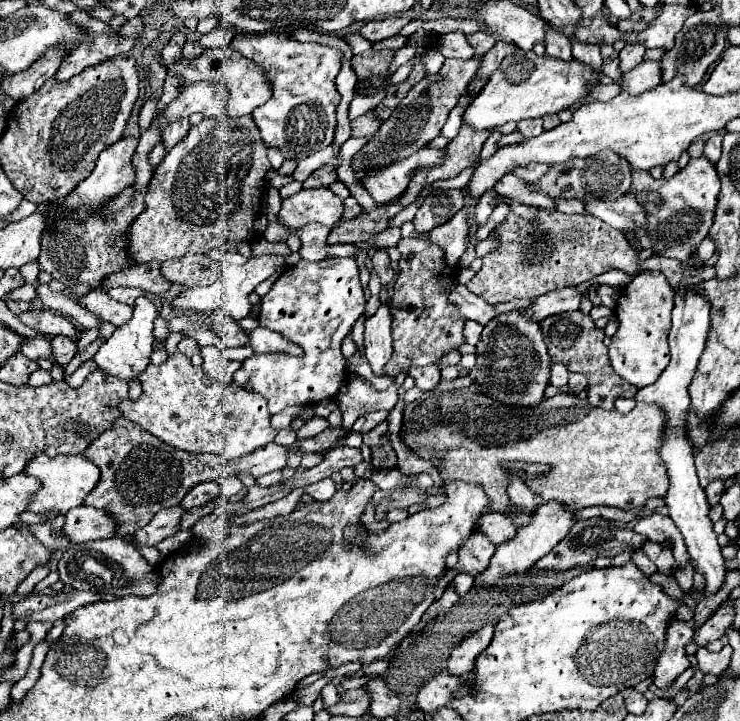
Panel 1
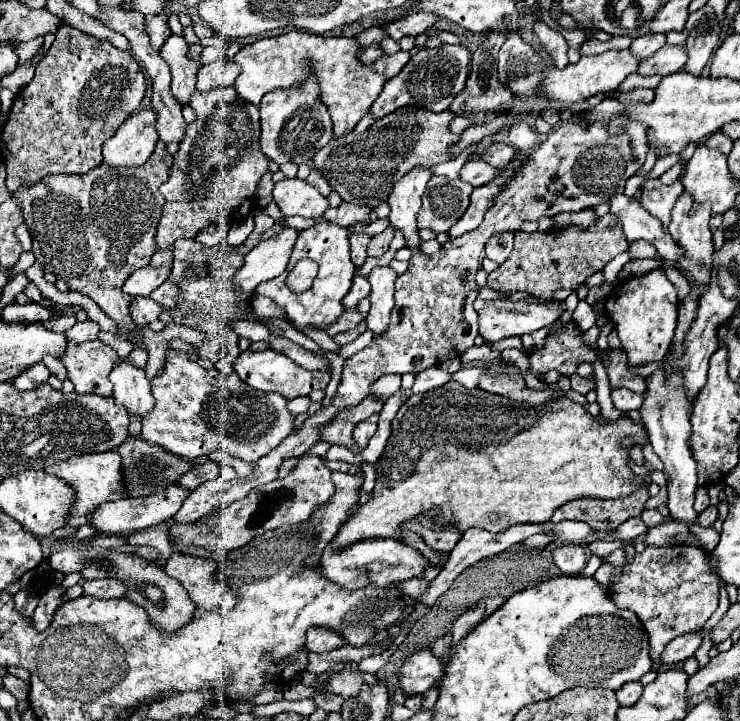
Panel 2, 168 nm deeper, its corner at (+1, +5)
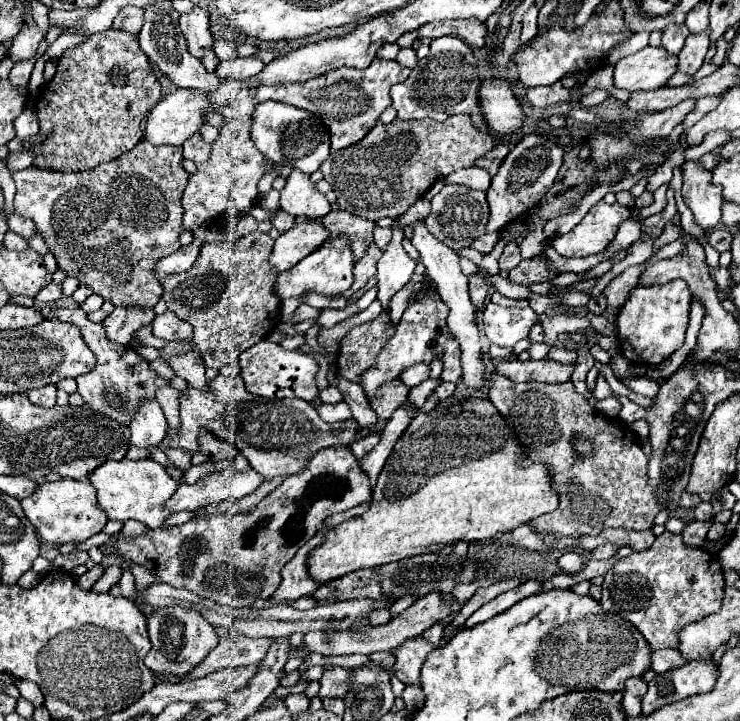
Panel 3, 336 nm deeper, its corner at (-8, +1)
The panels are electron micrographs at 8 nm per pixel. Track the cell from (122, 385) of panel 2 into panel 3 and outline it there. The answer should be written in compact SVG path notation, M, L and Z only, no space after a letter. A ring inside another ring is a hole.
M157 400L143 402L139 412L135 414L133 422L129 424L129 428L131 428L131 444L133 446L145 448L145 450L159 446L167 432L167 420L165 420L163 410L157 404Z

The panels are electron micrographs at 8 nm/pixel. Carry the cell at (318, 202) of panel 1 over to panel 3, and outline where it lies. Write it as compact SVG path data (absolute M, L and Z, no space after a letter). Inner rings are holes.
M291 170L291 174L287 176L287 184L281 190L281 210L299 218L317 220L331 212L331 204L315 188L307 174Z

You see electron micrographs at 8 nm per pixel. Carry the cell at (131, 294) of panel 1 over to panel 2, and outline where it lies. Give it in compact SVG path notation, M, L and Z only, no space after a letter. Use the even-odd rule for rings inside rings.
M140 268L136 270L122 286L122 290L130 296L150 296L168 276L170 272L166 270L154 270L154 268Z

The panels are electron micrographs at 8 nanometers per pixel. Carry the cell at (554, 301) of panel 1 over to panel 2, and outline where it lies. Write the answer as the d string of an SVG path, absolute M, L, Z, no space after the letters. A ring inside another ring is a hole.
M476 300L474 308L478 312L478 326L480 326L480 334L484 336L484 340L500 340L506 336L522 336L526 332L534 332L540 330L548 324L552 324L554 320L558 320L558 316L562 314L562 302L558 300L548 300L548 302L512 302L512 300Z

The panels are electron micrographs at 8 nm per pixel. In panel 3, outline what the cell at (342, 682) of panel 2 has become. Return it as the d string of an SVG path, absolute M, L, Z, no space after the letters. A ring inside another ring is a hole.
M331 666L323 672L319 684L321 684L321 690L319 690L319 698L343 698L345 696L345 690L349 688L349 670L347 668L341 668L341 666Z

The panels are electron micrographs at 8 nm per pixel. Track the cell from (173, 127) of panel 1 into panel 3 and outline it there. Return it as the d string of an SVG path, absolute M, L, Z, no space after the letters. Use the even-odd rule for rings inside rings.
M193 6L191 12L181 14L181 30L187 38L187 46L193 56L201 58L209 72L215 72L219 58L213 52L213 36L209 32L209 14L201 6Z

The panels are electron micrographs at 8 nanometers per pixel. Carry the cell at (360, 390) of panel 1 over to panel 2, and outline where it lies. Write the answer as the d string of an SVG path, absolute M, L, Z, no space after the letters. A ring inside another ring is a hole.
M392 374L392 376L382 376L380 380L376 380L376 384L370 386L370 394L378 396L382 402L386 402L390 396L394 396L400 390L400 376Z

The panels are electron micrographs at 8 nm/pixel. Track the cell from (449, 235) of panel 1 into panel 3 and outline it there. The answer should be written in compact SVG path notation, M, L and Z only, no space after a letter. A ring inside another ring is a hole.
M527 134L521 142L515 144L515 148L507 154L505 162L501 164L497 176L493 176L491 186L487 190L487 200L491 208L487 232L497 232L505 228L505 224L513 222L525 210L533 208L549 192L563 164L563 154L565 150L549 134Z

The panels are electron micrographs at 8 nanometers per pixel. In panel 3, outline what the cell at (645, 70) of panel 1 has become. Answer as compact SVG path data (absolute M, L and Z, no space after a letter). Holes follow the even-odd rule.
M709 28L699 32L699 34L691 34L683 46L683 50L679 52L679 72L685 72L685 74L695 74L703 60L705 60L705 54L707 54L707 48L709 48Z

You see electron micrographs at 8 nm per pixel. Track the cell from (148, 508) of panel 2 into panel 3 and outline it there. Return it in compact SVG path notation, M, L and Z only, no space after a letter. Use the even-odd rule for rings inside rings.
M225 468L221 472L213 472L207 478L201 478L197 484L181 484L173 498L169 500L169 510L197 510L207 504L219 504L223 500L241 500L243 496L255 492L265 478L249 468L249 472L237 472L233 468Z

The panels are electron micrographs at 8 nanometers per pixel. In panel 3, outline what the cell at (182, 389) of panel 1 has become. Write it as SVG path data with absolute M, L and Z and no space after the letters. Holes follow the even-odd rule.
M219 374L215 380L209 380L211 390L203 392L197 388L187 388L181 398L181 430L175 436L165 438L161 446L185 448L197 452L197 434L201 428L207 428L215 436L229 440L239 452L249 460L249 464L265 474L265 478L299 474L307 468L309 460L325 448L331 446L351 446L361 438L361 426L349 418L343 422L323 422L317 410L301 398L283 398L283 400L265 400L261 396L249 394L243 386L241 376L227 378Z

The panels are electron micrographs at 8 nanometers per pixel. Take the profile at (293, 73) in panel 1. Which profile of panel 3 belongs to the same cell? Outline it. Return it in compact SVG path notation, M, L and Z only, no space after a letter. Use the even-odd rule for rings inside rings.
M267 100L259 102L253 112L253 126L251 126L251 138L257 146L257 150L275 164L285 164L289 168L297 168L305 174L313 174L321 168L321 164L329 158L329 130L325 130L323 122L295 106Z

